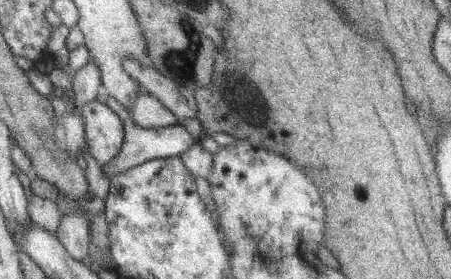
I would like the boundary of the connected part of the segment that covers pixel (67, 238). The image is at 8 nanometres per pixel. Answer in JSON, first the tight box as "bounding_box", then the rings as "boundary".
{"bounding_box":[56,214,92,262],"boundary":[[[70,214],[63,215],[56,236],[64,245],[67,253],[78,262],[89,256],[89,245],[91,244],[92,214]]]}

